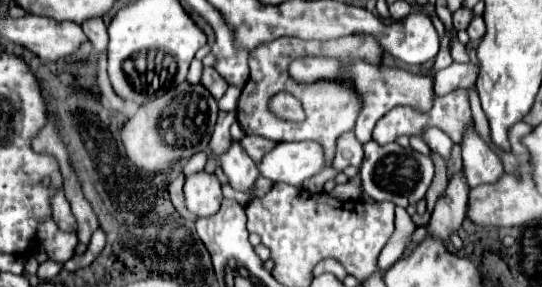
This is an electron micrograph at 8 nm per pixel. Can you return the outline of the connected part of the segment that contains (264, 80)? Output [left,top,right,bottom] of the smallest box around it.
[238,37,382,167]

